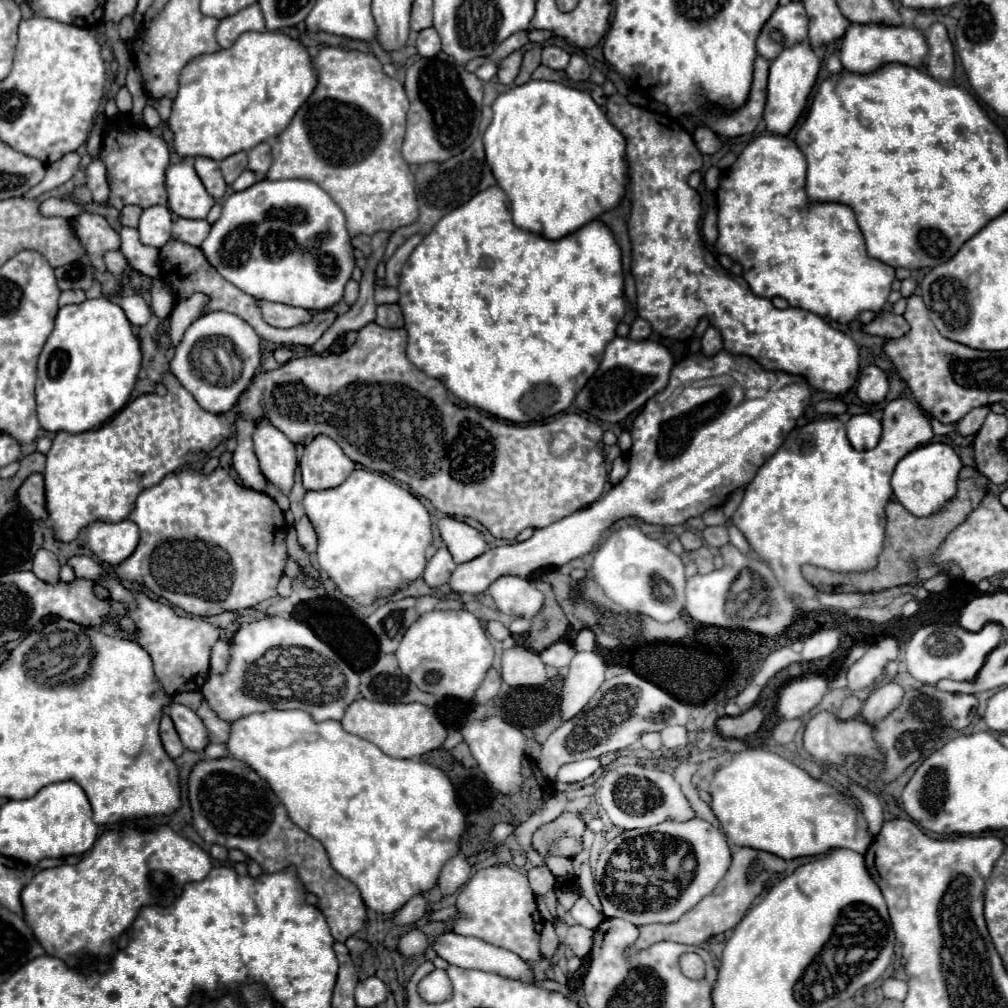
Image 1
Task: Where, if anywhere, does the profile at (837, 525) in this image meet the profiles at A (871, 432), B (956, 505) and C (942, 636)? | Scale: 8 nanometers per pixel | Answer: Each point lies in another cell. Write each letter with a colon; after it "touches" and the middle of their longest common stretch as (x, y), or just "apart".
A: touches (864, 449)
B: touches (849, 571)
C: apart

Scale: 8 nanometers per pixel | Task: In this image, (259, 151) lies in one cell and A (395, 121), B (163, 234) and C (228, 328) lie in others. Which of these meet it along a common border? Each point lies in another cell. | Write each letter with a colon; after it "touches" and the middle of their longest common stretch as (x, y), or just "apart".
A: touches (271, 159)
B: apart
C: apart

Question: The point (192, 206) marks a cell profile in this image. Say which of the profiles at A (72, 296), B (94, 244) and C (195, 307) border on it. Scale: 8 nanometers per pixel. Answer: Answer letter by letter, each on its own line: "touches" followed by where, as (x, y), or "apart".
A: apart
B: apart
C: apart

